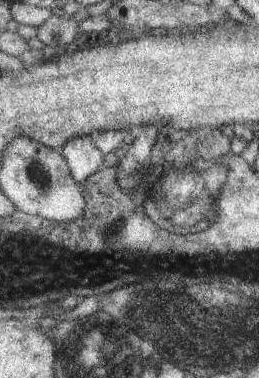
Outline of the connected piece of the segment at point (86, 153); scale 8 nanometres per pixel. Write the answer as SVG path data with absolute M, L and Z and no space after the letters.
M90 135L71 139L60 150L70 164L74 179L82 184L104 168L106 154L93 142Z

